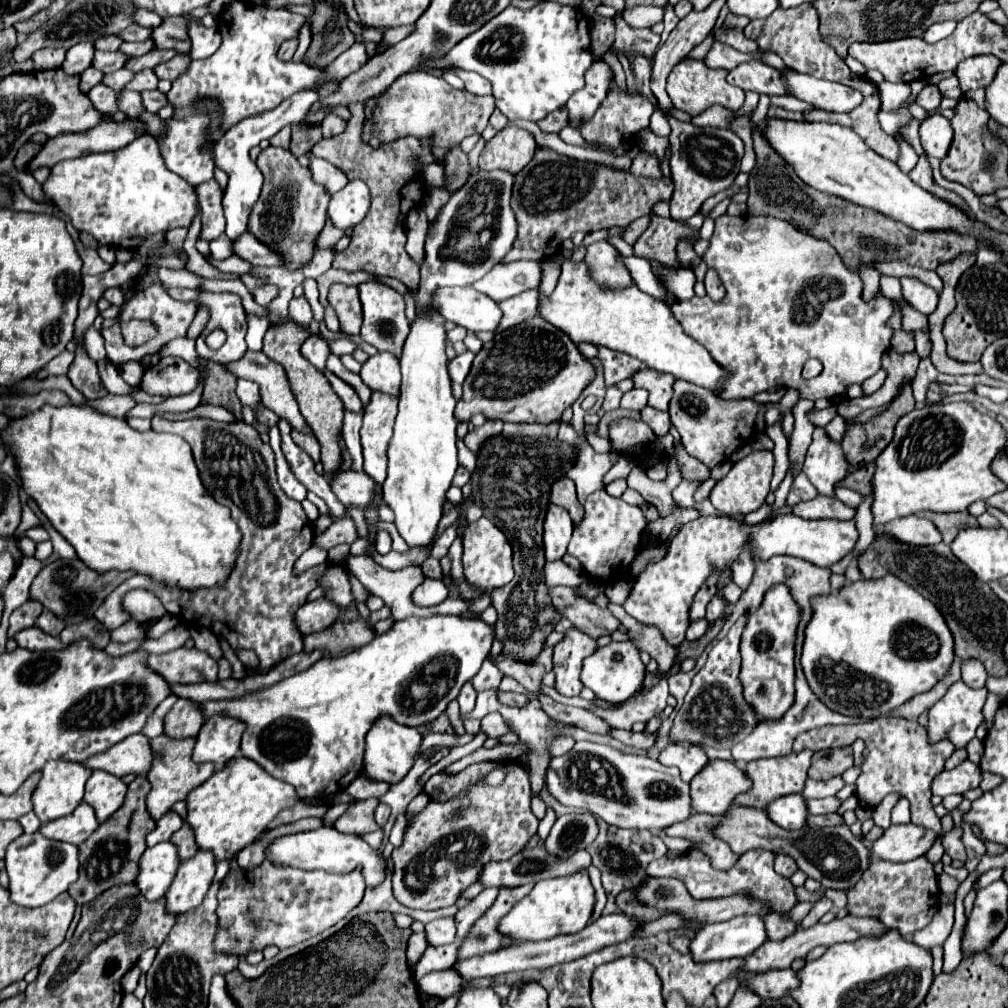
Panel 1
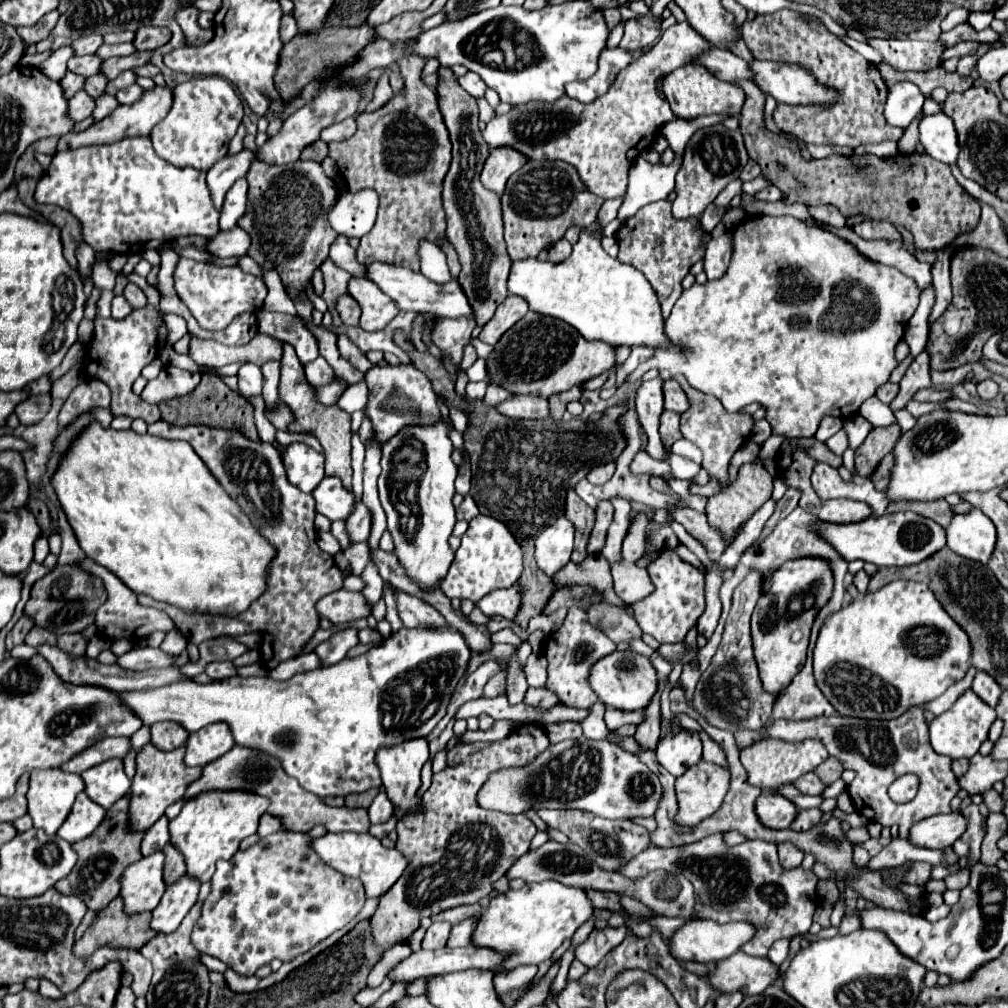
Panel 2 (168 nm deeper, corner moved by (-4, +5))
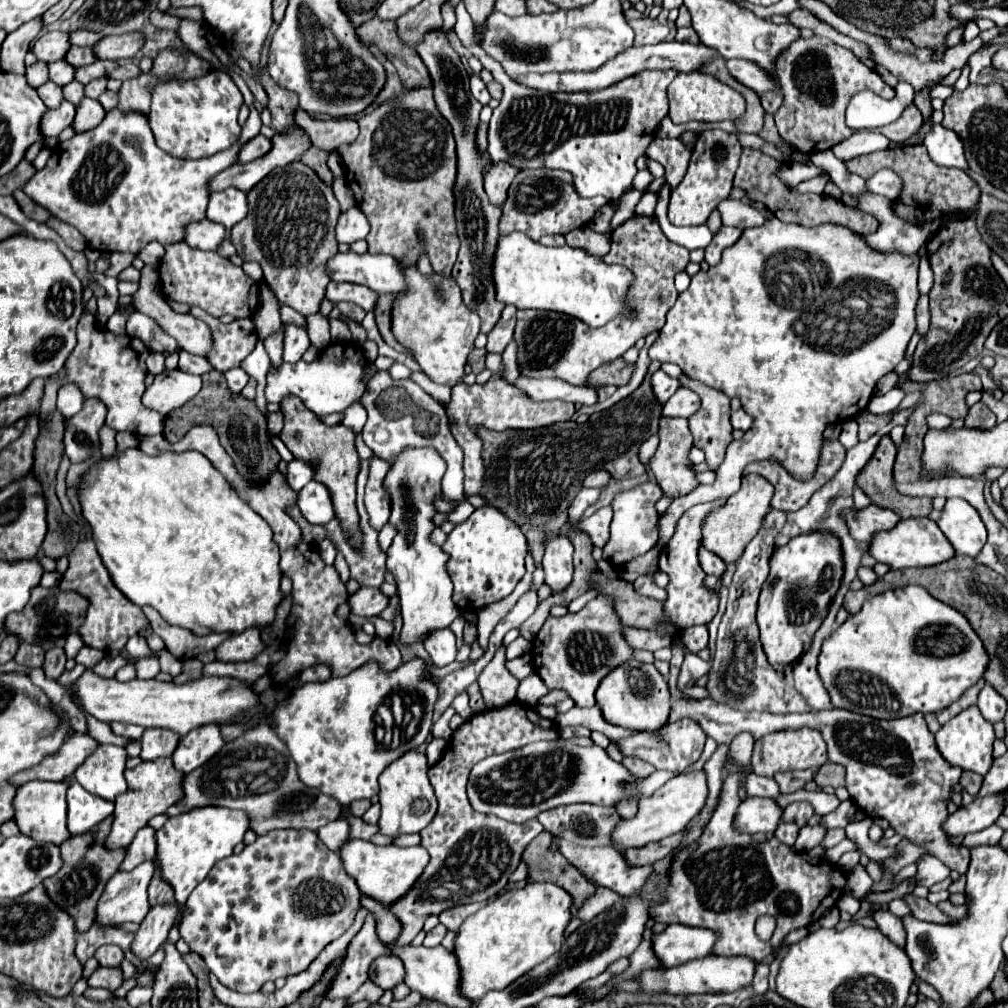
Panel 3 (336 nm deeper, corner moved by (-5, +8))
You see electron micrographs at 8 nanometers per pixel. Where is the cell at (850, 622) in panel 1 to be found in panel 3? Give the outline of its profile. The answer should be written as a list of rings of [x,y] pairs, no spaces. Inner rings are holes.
[[[913,584],[869,598],[861,612],[851,614],[837,630],[833,630],[821,648],[817,672],[835,708],[893,720],[915,712],[927,714],[947,708],[965,692],[965,688],[973,686],[983,676],[987,662],[987,652],[967,618],[933,598],[925,588]]]

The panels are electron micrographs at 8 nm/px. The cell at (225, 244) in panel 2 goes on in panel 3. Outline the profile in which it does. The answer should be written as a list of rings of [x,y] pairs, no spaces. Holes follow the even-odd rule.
[[[201,220],[187,226],[185,242],[191,248],[199,248],[199,250],[219,250],[219,246],[227,236],[229,230],[225,226],[211,220]]]

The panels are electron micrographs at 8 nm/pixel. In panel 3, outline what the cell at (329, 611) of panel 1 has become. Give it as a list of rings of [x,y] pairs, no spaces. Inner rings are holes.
[[[359,588],[355,594],[347,598],[347,604],[351,608],[351,614],[371,618],[381,614],[381,610],[387,606],[389,598],[381,594],[379,588]]]

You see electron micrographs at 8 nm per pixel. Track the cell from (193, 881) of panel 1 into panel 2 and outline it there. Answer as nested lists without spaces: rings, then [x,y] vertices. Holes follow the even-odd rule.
[[[184,877],[180,879],[180,883],[168,887],[162,901],[152,911],[152,921],[150,921],[152,931],[166,935],[176,931],[180,921],[196,903],[198,891],[200,891],[200,883],[192,883],[192,879],[184,879]]]

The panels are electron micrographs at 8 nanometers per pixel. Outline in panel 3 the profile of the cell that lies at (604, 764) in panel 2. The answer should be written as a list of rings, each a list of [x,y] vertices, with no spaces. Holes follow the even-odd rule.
[[[557,738],[553,742],[535,742],[525,748],[511,750],[505,754],[489,756],[473,766],[467,794],[469,802],[477,812],[493,814],[509,822],[527,822],[529,818],[539,816],[549,808],[557,808],[563,804],[601,804],[601,806],[617,806],[617,800],[629,800],[633,796],[645,798],[653,796],[657,788],[661,788],[675,772],[655,770],[651,776],[641,780],[633,780],[629,770],[609,758],[607,750],[597,746],[591,738]]]

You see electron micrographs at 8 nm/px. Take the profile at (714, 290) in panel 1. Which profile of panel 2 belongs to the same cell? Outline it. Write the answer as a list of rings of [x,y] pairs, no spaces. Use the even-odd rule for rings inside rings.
[[[726,227],[718,239],[712,239],[706,245],[704,273],[708,275],[708,279],[718,279],[724,275],[730,263],[730,255],[732,255],[732,229]]]

